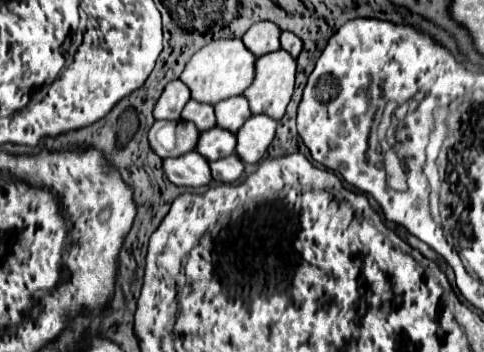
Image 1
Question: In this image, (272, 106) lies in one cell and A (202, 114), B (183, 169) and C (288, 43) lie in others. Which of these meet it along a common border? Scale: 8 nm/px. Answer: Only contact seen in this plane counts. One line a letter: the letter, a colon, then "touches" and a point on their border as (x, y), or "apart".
A: apart
B: apart
C: touches (288, 53)

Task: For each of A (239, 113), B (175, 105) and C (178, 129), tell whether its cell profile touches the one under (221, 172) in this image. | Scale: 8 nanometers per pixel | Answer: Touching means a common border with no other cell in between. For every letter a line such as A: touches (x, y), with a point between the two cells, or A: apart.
A: apart
B: apart
C: apart

